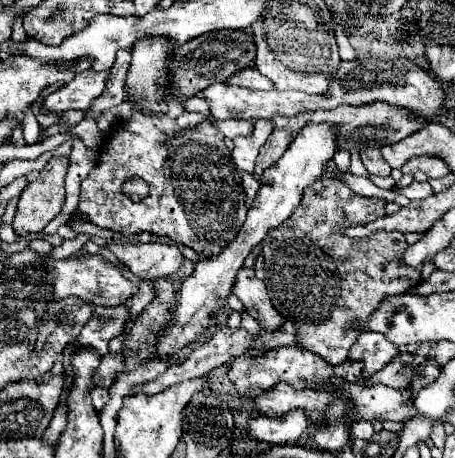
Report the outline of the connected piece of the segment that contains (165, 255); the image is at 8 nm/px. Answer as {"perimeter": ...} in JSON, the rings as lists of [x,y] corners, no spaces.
{"perimeter":[[[108,245],[108,249],[140,279],[172,275],[180,269],[184,255],[176,245]]]}

